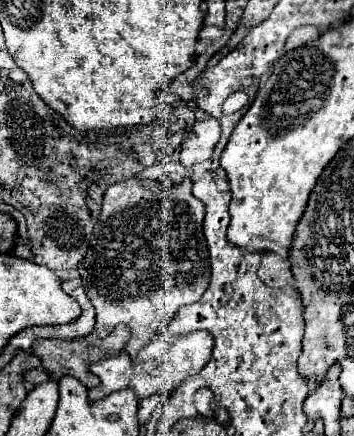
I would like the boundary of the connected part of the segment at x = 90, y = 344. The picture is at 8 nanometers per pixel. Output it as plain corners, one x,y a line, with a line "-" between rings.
118,324
106,338
100,338
96,332
84,336
82,340
60,340
60,338
38,338
34,344
32,344
32,352
42,360
42,364
38,368
32,368
24,374
24,380
30,382
30,384
40,384
40,382
48,382
48,380
54,380
58,382
62,376
74,376
78,378
86,388
94,388
100,384
100,378
94,376
88,366
94,364
96,360
102,360
102,358
108,358
116,352
122,352
126,342
130,338
130,328
126,324

